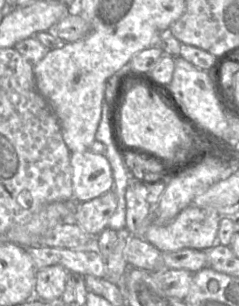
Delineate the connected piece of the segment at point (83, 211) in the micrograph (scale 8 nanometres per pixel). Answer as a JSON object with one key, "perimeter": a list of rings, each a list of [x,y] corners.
{"perimeter":[[[113,190],[92,200],[78,203],[75,222],[85,232],[98,236],[105,228],[117,208],[117,196]]]}

